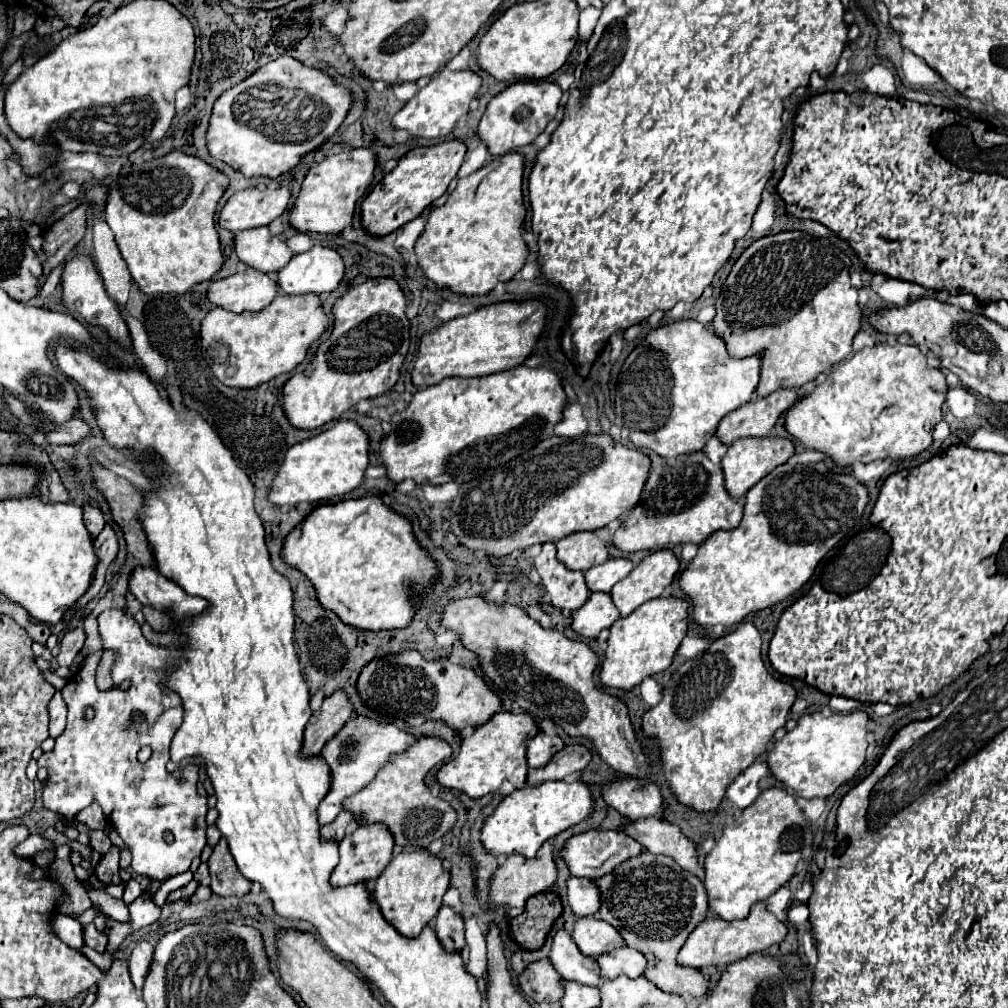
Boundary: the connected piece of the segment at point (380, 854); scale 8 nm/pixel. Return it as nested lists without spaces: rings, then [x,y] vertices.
[[[362,824],[352,834],[348,834],[340,842],[340,862],[332,872],[330,882],[334,886],[346,886],[354,882],[370,882],[380,876],[380,872],[386,868],[386,864],[392,860],[392,848],[394,838],[386,824]]]

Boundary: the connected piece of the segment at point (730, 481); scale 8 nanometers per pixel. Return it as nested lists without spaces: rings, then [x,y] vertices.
[[[766,436],[766,438],[740,438],[730,444],[726,456],[722,458],[722,470],[726,478],[726,488],[734,498],[742,498],[756,482],[770,474],[776,466],[784,464],[794,454],[794,444],[788,438]]]

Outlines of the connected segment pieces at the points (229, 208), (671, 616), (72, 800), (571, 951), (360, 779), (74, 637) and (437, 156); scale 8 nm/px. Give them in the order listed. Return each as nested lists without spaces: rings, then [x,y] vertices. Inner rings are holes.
[[[248,188],[236,192],[224,204],[218,222],[222,228],[232,232],[268,226],[272,220],[276,220],[288,210],[290,196],[292,194],[288,188],[276,188],[276,190]]]
[[[668,596],[668,598],[654,598],[636,608],[630,616],[618,618],[610,628],[608,648],[602,662],[602,684],[612,688],[630,690],[638,686],[644,678],[664,672],[686,636],[688,630],[688,600]]]
[[[104,610],[98,616],[98,630],[100,630],[104,648],[114,648],[120,652],[120,656],[112,668],[114,688],[98,690],[94,684],[94,672],[96,672],[96,666],[102,656],[98,652],[88,654],[84,658],[84,664],[78,670],[78,674],[74,678],[70,678],[68,684],[62,688],[62,696],[68,704],[66,730],[56,738],[54,750],[48,754],[42,754],[38,758],[38,766],[48,768],[48,784],[42,794],[44,806],[58,812],[60,816],[74,818],[76,812],[90,806],[92,802],[98,802],[102,806],[106,818],[110,820],[110,824],[116,828],[120,838],[130,848],[132,870],[136,870],[138,874],[148,876],[148,878],[160,878],[160,880],[170,878],[174,874],[186,872],[190,868],[192,860],[198,858],[202,848],[206,846],[208,804],[206,804],[206,798],[196,794],[196,782],[198,782],[200,768],[196,764],[180,768],[180,776],[184,778],[182,784],[176,780],[178,778],[176,772],[166,770],[166,762],[170,760],[168,748],[170,748],[176,728],[180,728],[180,724],[182,724],[182,712],[184,712],[182,700],[178,698],[178,694],[174,690],[168,688],[166,678],[172,674],[174,668],[180,666],[180,658],[182,658],[184,650],[182,648],[180,650],[178,648],[162,648],[162,646],[150,644],[142,634],[140,624],[126,610]],[[126,680],[130,682],[130,688],[122,690],[120,684]],[[86,706],[92,706],[96,710],[96,716],[90,722],[84,720]],[[142,746],[152,748],[152,756],[144,764],[136,760],[136,754]],[[164,830],[170,830],[174,834],[172,844],[164,842],[164,838],[162,838]]]
[[[558,930],[554,934],[550,962],[564,980],[574,980],[574,982],[594,986],[594,988],[602,984],[598,962],[594,958],[580,954],[576,942],[566,930]]]
[[[354,714],[352,720],[348,720],[344,728],[340,728],[340,732],[334,738],[330,738],[328,744],[322,748],[322,756],[326,756],[326,762],[332,772],[332,788],[328,796],[320,802],[318,808],[320,824],[332,822],[342,810],[342,802],[346,798],[354,796],[356,792],[360,792],[360,788],[368,786],[394,756],[404,754],[420,738],[422,734],[416,736],[412,732],[396,728],[394,722],[382,722],[380,718],[368,714]],[[356,726],[364,726],[364,728],[356,728]]]
[[[76,628],[72,632],[68,632],[62,640],[60,640],[60,652],[58,652],[58,662],[60,666],[70,666],[72,660],[76,658],[76,654],[80,652],[82,644],[84,644],[84,630]]]
[[[458,140],[434,146],[418,146],[400,158],[398,166],[388,172],[362,202],[362,224],[368,234],[384,236],[422,214],[436,198],[440,198],[456,178],[466,156],[466,144]]]

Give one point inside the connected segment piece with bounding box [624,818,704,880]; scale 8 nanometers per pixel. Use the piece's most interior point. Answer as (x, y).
(660, 837)

